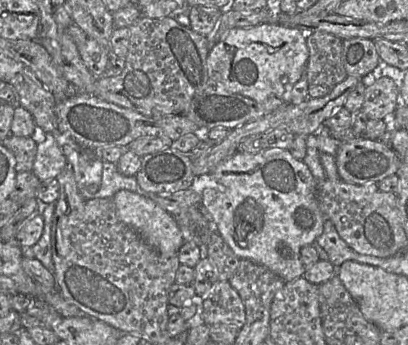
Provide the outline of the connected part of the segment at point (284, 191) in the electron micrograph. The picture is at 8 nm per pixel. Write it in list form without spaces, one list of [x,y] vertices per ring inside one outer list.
[[[267,149],[257,154],[237,152],[211,174],[213,186],[203,190],[203,206],[215,231],[236,256],[267,267],[285,282],[303,276],[306,269],[300,260],[300,251],[323,233],[325,221],[316,197],[316,180],[305,162],[294,158],[287,149]]]

